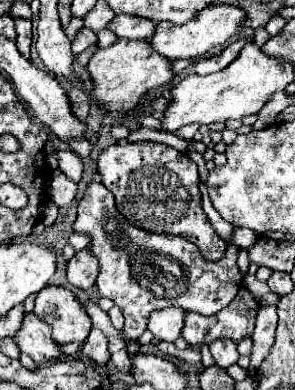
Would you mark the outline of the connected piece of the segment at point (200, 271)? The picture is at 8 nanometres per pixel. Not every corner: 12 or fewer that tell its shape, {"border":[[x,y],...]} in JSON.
{"border":[[91,182],[97,288],[137,340],[151,310],[213,316],[241,286],[237,248],[215,262],[181,236],[129,224]]}

